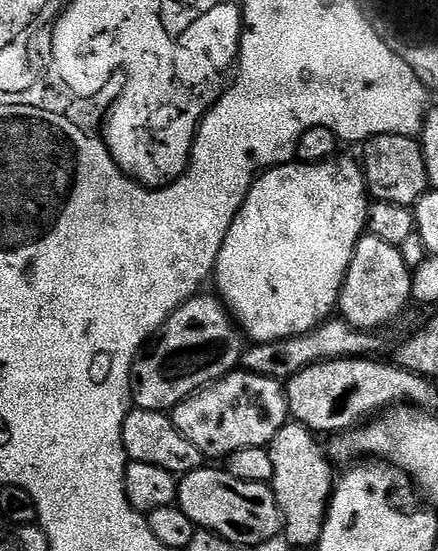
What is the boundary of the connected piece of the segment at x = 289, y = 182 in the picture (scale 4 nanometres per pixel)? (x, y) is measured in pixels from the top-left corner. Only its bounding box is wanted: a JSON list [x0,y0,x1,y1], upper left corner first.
[211,157,371,343]

